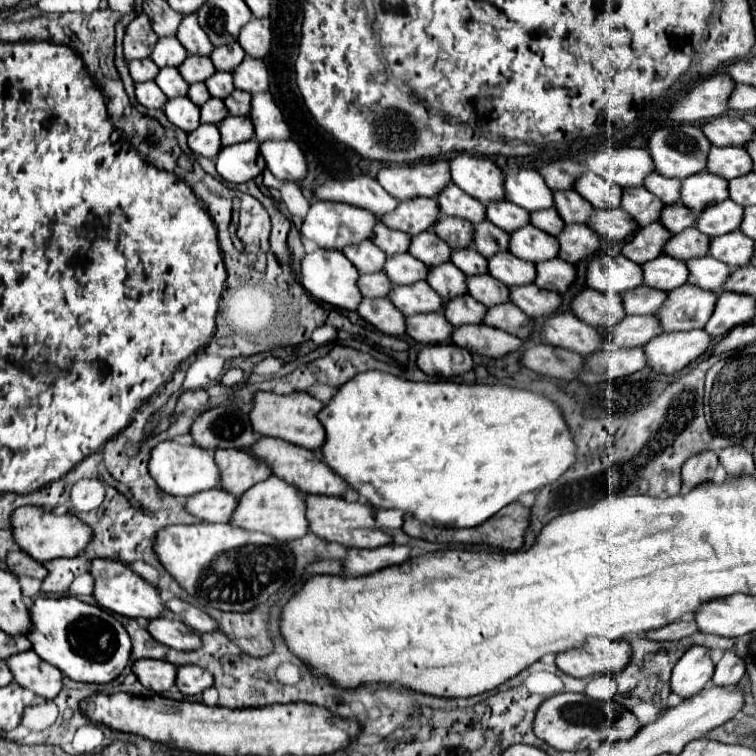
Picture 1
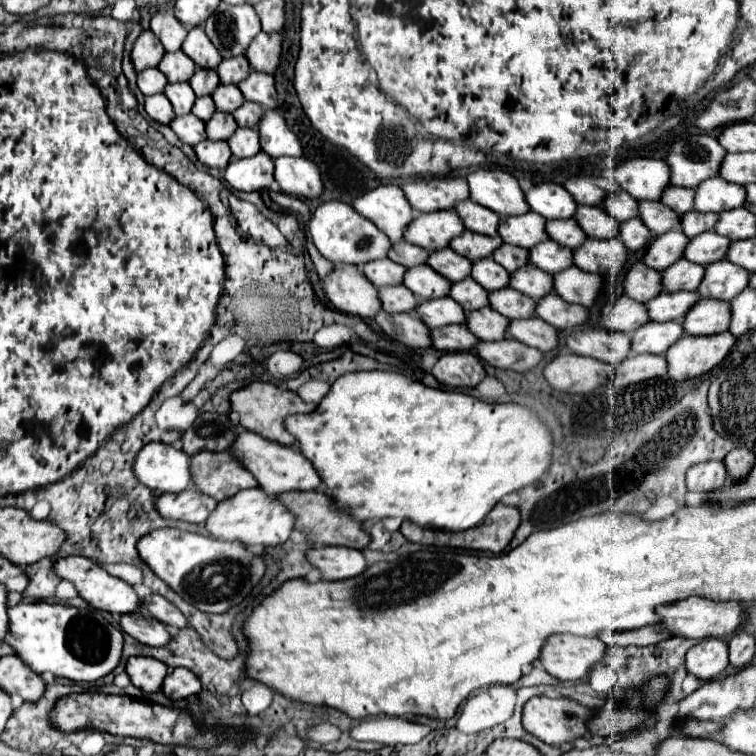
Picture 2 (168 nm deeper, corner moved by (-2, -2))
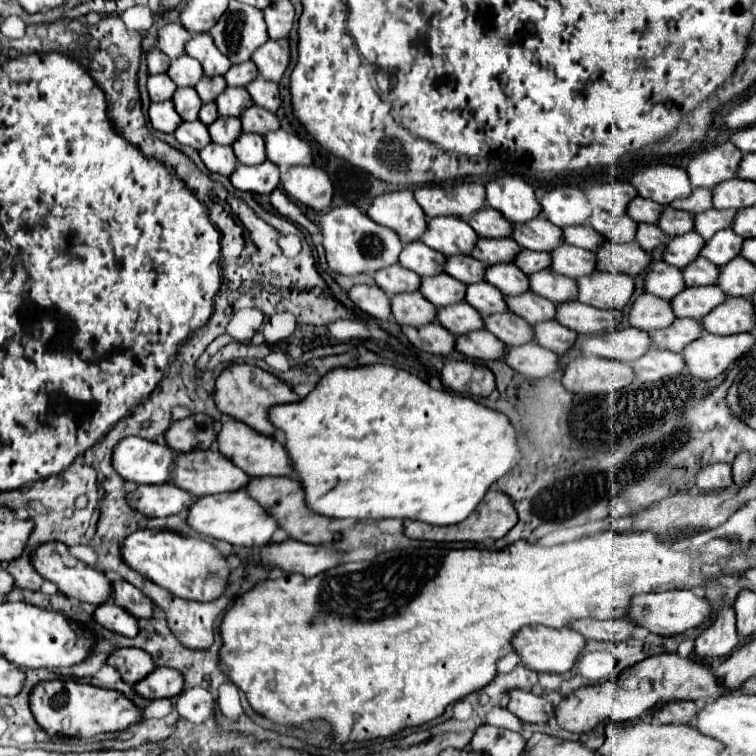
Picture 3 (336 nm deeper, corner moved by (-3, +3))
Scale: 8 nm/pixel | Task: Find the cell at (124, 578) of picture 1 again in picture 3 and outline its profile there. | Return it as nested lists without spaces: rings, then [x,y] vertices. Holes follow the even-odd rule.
[[[62,542],[42,544],[32,554],[32,562],[34,562],[34,568],[38,570],[38,574],[44,576],[46,580],[54,582],[60,588],[60,592],[66,594],[68,598],[74,598],[74,600],[80,600],[80,602],[88,602],[88,604],[94,604],[94,606],[100,606],[100,604],[108,602],[108,600],[112,600],[112,582],[106,578],[106,574],[102,570],[90,568],[82,560],[74,558],[70,554],[68,546],[62,544]]]

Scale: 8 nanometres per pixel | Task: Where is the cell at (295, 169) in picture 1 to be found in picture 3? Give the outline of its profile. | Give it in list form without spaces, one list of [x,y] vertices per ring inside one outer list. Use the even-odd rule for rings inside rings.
[[[294,166],[288,168],[288,176],[282,182],[284,192],[310,206],[314,210],[328,210],[332,202],[332,182],[328,174],[318,166]]]

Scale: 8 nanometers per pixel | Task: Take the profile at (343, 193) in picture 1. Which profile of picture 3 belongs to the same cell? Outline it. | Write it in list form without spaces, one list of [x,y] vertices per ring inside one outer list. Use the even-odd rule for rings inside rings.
[[[410,188],[376,196],[368,208],[368,216],[374,222],[394,230],[402,244],[418,240],[422,230],[426,230],[426,216],[414,200]]]

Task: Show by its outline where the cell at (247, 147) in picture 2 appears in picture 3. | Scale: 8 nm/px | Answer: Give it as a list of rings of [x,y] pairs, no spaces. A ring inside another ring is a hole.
[[[242,132],[242,134],[236,138],[236,142],[232,144],[232,148],[234,148],[234,154],[236,154],[238,162],[248,164],[248,166],[260,164],[260,162],[264,162],[264,158],[266,158],[264,138],[258,136],[258,134],[246,134],[246,132]]]

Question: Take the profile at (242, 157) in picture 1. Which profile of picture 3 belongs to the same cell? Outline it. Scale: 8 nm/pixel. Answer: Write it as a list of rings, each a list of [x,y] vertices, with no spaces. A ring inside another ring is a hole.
[[[266,160],[258,166],[238,164],[230,176],[234,188],[248,190],[254,194],[270,194],[280,184],[280,170],[274,162]]]

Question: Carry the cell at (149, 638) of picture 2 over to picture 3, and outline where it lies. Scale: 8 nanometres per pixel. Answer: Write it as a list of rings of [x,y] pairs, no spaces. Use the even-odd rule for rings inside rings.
[[[100,604],[94,612],[94,618],[100,626],[118,632],[122,636],[130,636],[134,638],[134,634],[138,634],[138,620],[128,614],[128,610],[122,610],[122,606],[116,604]]]

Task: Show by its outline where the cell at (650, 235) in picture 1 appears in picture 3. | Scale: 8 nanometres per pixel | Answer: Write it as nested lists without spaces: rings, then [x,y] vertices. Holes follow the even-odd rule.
[[[694,230],[688,234],[672,236],[670,242],[666,244],[662,260],[666,264],[682,270],[686,264],[690,264],[694,258],[698,258],[698,252],[702,246],[704,246],[704,238],[700,234],[696,234]]]

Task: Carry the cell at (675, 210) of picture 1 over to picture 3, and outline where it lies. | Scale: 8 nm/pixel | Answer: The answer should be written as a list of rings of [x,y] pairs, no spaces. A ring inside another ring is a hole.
[[[716,208],[698,212],[698,214],[694,214],[694,230],[696,230],[704,240],[708,240],[708,238],[710,238],[712,234],[716,234],[718,230],[730,228],[734,214],[736,214],[736,210],[716,210]]]

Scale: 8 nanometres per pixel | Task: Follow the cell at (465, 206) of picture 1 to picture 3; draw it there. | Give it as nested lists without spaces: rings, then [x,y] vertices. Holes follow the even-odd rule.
[[[484,206],[482,210],[470,214],[470,218],[466,220],[480,238],[506,238],[510,236],[510,228],[512,224],[502,218],[502,214],[490,206]]]

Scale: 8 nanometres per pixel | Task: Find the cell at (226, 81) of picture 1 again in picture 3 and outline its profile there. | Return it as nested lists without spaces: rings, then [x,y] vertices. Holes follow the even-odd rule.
[[[226,88],[218,98],[218,114],[220,116],[240,116],[242,110],[252,106],[250,94],[246,94],[246,88]]]

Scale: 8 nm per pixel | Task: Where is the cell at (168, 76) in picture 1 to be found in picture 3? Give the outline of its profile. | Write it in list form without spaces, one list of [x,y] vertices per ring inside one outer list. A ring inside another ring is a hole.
[[[176,88],[174,92],[174,106],[182,120],[196,120],[202,100],[198,98],[198,92],[194,88]]]

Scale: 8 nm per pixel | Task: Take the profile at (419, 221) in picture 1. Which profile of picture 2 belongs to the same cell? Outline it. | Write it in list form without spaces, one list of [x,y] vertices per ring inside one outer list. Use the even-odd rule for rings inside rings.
[[[455,211],[421,213],[405,229],[405,241],[417,247],[423,247],[427,251],[439,251],[449,247],[451,239],[455,239],[463,231],[465,231],[465,225],[461,223]]]

